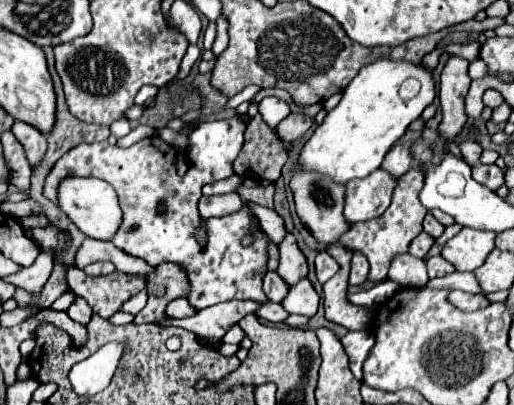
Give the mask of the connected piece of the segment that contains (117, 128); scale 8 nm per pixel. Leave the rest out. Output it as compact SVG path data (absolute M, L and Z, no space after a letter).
M121 118L121 120L115 120L111 124L111 134L117 136L117 138L123 138L125 134L131 132L131 126L129 126L129 120L127 118Z

